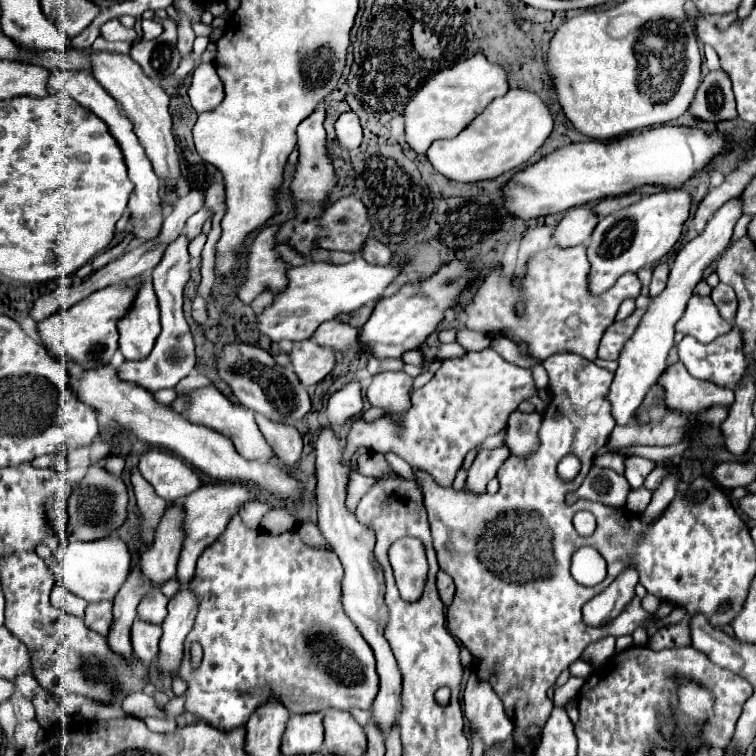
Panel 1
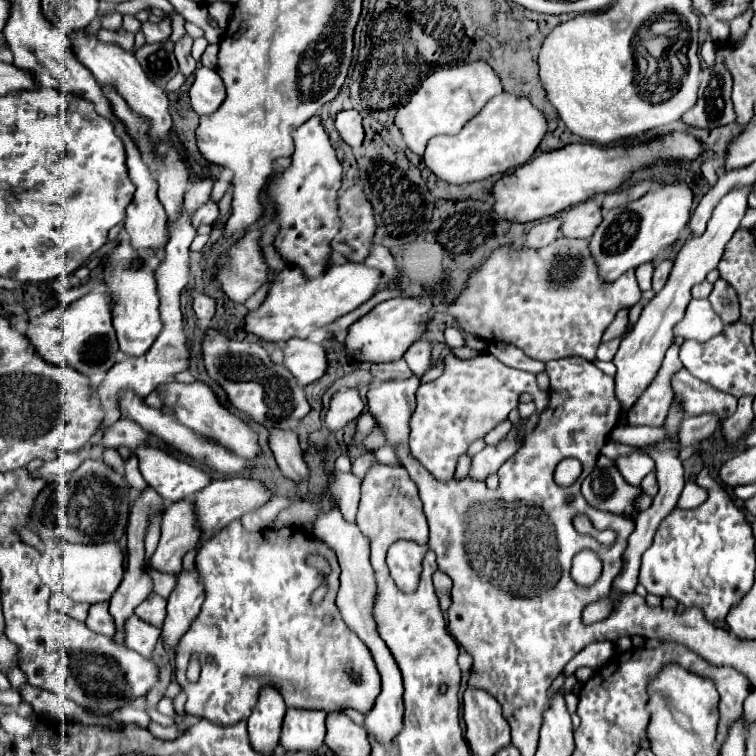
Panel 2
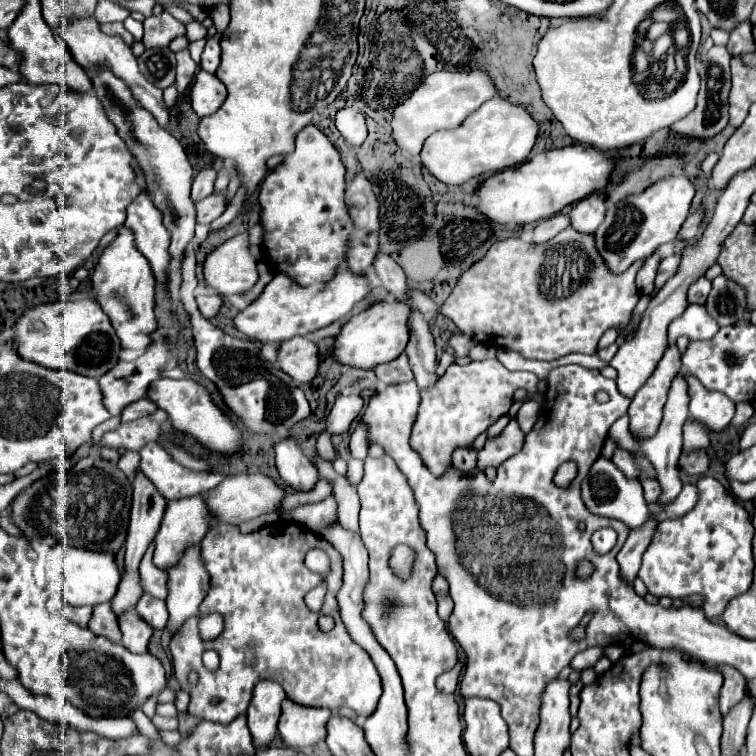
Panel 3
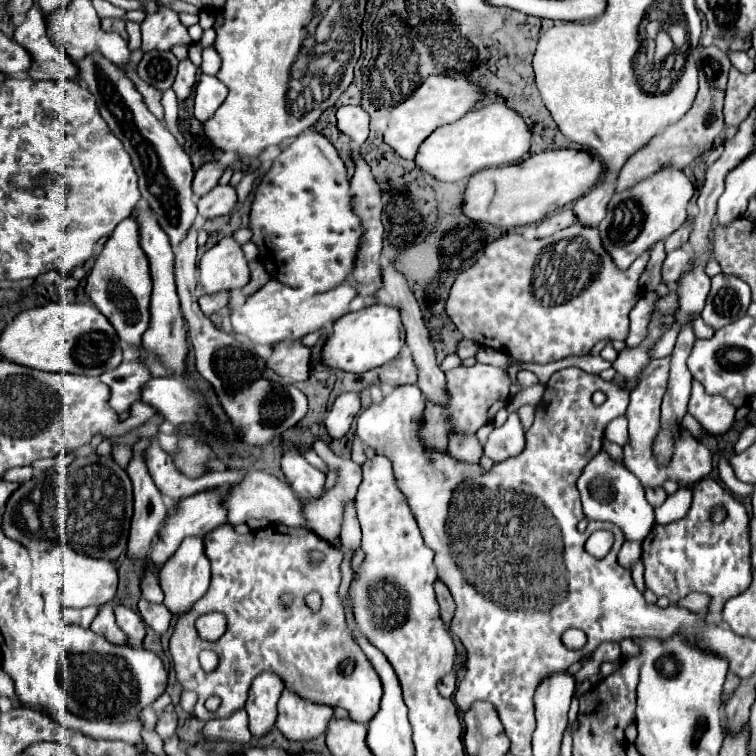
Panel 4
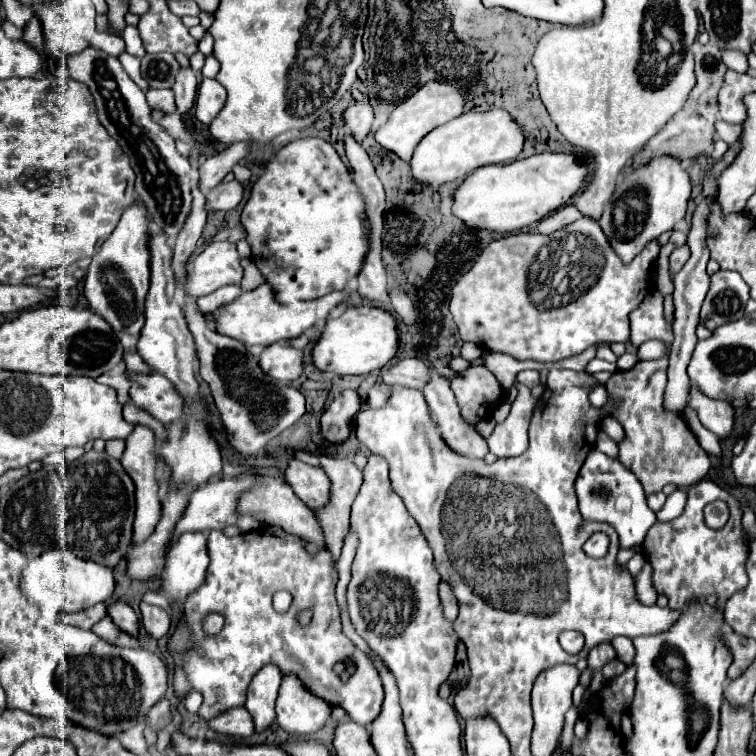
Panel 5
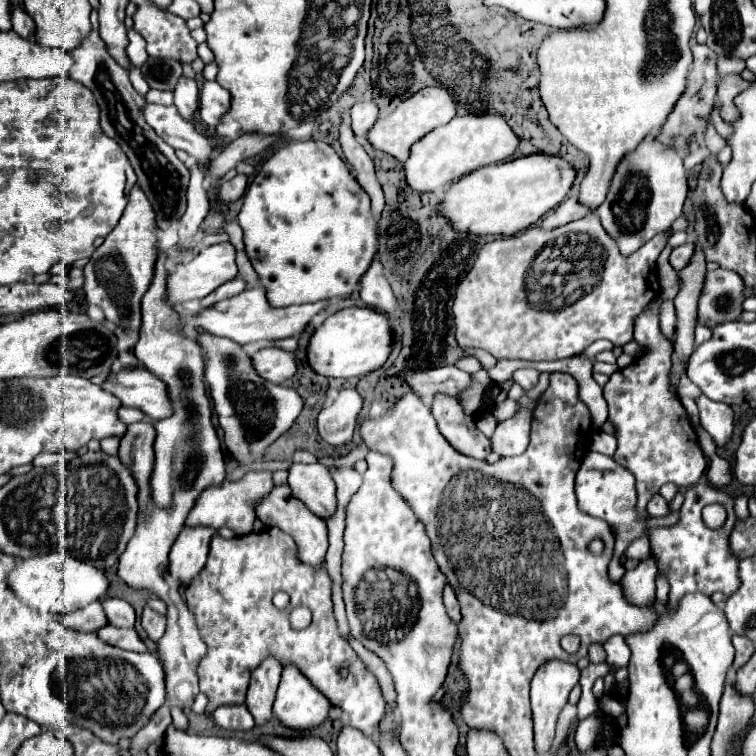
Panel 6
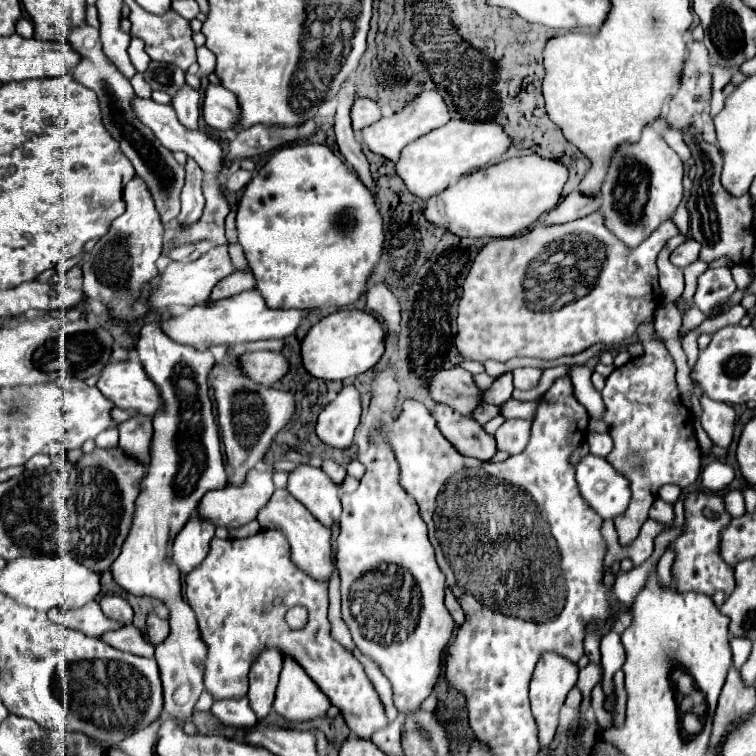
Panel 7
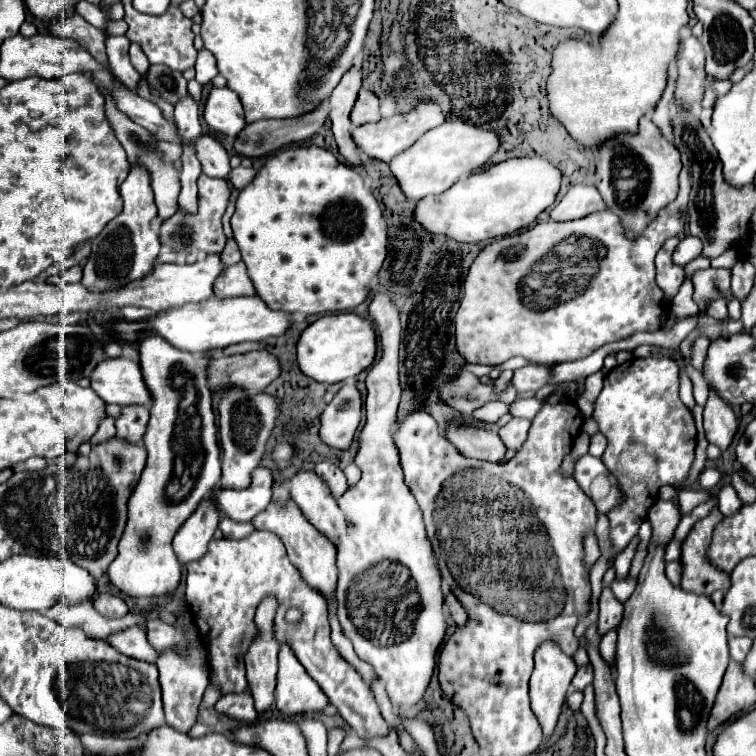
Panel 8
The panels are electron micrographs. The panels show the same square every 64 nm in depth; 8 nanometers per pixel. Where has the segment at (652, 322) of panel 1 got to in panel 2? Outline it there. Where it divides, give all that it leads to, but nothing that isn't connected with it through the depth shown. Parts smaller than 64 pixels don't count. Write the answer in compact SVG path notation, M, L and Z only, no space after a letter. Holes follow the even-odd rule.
M752 186L730 190L720 200L720 204L712 212L712 218L708 220L706 232L702 236L690 238L680 248L678 256L674 258L674 268L670 272L670 278L668 278L666 286L646 304L644 312L640 314L640 318L634 324L632 332L622 340L622 344L618 348L618 354L614 356L614 364L618 368L618 372L614 376L614 380L616 380L616 398L618 398L620 408L622 408L620 418L626 418L628 408L632 408L632 404L636 404L636 400L640 398L644 388L648 388L650 380L660 370L664 354L670 348L672 338L674 338L672 328L682 320L682 316L686 312L686 306L690 302L690 290L692 290L694 284L700 284L710 270L714 270L718 266L718 262L722 258L722 252L724 252L724 246L728 244L732 234L738 230L740 220L742 220L746 208L748 208L746 198L750 194L750 188Z

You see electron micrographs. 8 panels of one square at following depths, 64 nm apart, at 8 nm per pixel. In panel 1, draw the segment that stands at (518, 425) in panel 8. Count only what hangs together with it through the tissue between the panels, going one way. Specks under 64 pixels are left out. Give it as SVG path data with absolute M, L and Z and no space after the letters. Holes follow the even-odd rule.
M506 446L494 448L492 450L484 450L476 456L474 464L468 470L468 480L466 480L466 490L472 494L484 494L488 482L496 476L498 468L502 466L502 462L510 456Z

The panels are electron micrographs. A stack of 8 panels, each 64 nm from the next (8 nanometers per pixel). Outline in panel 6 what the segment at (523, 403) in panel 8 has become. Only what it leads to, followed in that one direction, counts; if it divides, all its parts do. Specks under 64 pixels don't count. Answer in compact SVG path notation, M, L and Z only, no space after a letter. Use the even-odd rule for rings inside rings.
M504 400L504 402L500 402L500 404L496 404L496 406L494 406L492 416L494 416L498 422L502 422L502 420L506 420L506 418L514 416L514 414L516 414L516 410L518 410L518 404L516 404L514 400Z

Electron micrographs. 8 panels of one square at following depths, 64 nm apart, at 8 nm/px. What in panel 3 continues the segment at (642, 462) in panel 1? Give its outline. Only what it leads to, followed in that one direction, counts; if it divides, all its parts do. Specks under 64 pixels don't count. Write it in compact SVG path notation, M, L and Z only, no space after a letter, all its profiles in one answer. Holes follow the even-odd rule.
M618 448L616 452L614 452L614 458L612 458L612 462L626 474L626 476L634 476L636 474L636 464L634 464L634 458L632 458L632 454L630 452L626 452L626 450L622 450L622 448Z

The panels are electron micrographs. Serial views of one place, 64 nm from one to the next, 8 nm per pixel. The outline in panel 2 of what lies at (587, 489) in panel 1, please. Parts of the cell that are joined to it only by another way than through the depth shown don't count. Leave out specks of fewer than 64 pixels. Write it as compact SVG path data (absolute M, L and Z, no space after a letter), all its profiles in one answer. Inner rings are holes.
M614 466L610 470L596 468L582 482L582 496L590 506L622 514L626 518L638 516L638 510L634 508L634 498L638 498L638 494L640 488L628 484Z

